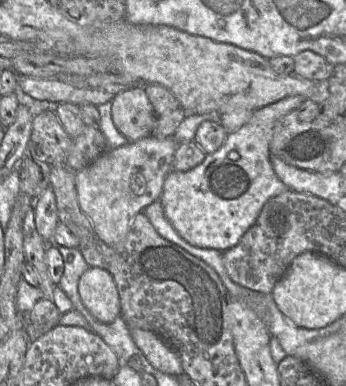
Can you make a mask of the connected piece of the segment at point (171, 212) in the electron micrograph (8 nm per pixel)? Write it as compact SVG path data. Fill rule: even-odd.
M300 95L288 96L255 110L250 120L237 131L229 133L224 144L214 153L206 154L201 164L190 171L172 170L167 175L158 201L162 204L165 217L184 240L200 248L218 251L231 249L255 223L265 203L288 189L273 170L269 143L275 122L296 110L305 99Z

